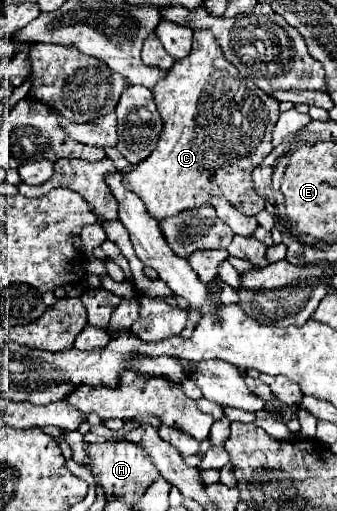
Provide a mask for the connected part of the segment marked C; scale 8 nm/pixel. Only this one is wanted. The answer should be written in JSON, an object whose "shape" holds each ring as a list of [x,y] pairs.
{"shape":[[[209,31],[193,33],[193,53],[175,61],[165,79],[161,79],[161,83],[151,91],[157,109],[165,119],[163,135],[155,151],[123,179],[123,185],[143,199],[149,215],[163,221],[185,209],[209,203],[211,197],[229,197],[229,203],[245,215],[257,215],[263,211],[265,201],[255,193],[251,173],[273,151],[271,131],[279,119],[279,101],[271,99],[251,79],[241,77],[237,67],[225,59],[219,43],[209,35]]]}

